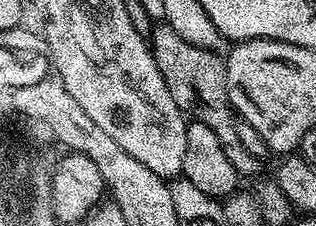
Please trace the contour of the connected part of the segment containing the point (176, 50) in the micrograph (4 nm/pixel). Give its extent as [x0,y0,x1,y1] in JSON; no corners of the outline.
[151,21,262,176]

